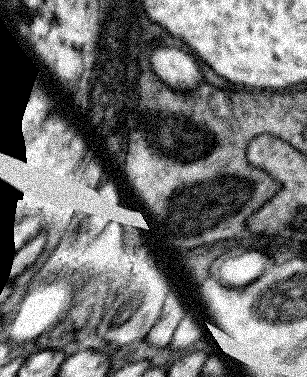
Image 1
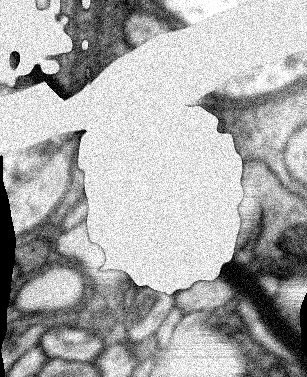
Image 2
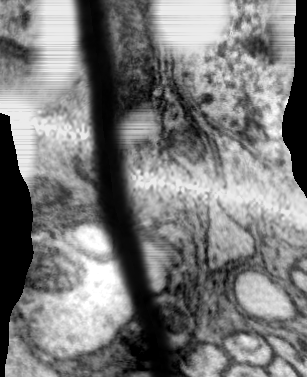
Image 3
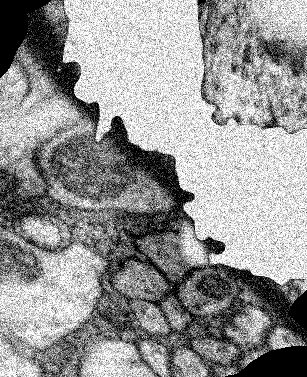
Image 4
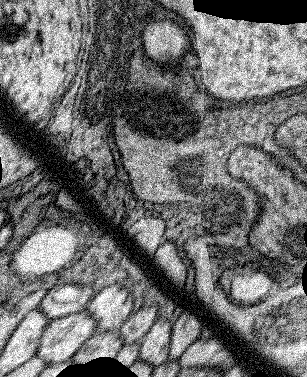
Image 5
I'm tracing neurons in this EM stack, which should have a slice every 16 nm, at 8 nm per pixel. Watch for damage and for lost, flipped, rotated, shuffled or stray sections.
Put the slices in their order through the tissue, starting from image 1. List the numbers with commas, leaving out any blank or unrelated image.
1, 5, 4, 3, 2

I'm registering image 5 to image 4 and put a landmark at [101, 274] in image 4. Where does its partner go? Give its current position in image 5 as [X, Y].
[189, 264]

